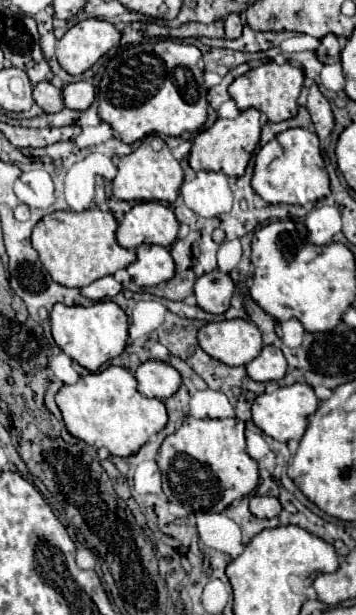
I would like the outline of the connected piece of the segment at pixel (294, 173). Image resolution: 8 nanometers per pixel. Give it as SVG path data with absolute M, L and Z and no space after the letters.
M297 127L297 129L287 129L275 135L269 143L265 143L255 155L253 189L267 203L307 205L331 195L329 175L325 171L325 161L319 151L317 135L309 129Z

